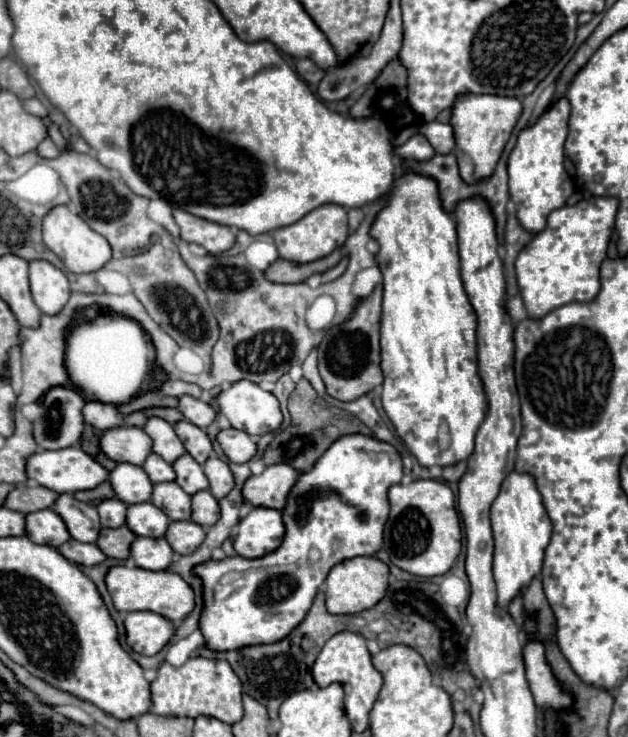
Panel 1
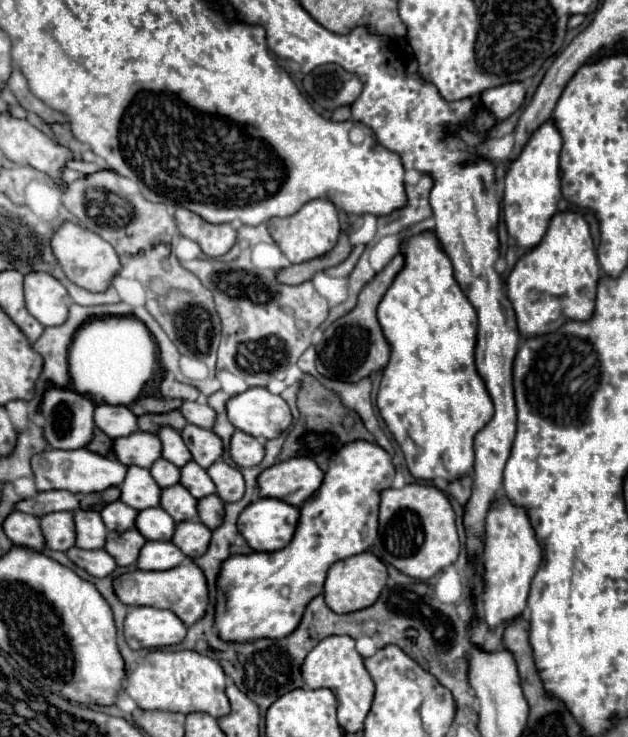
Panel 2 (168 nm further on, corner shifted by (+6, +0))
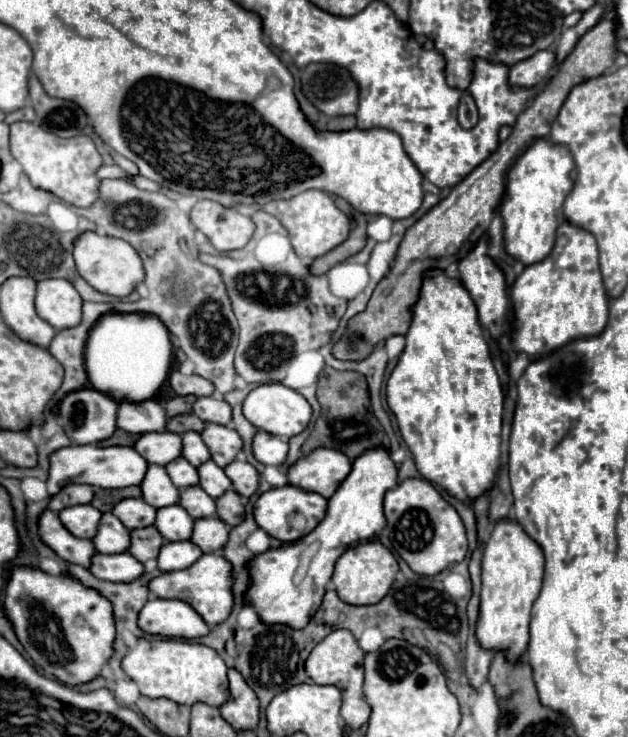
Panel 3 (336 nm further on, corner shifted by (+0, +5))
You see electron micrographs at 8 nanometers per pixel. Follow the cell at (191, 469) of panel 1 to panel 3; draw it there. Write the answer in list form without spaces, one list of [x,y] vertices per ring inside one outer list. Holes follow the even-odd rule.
[[[213,460],[203,462],[199,468],[199,486],[211,496],[211,498],[219,498],[225,490],[231,488],[231,480],[225,476],[223,468],[219,468]]]

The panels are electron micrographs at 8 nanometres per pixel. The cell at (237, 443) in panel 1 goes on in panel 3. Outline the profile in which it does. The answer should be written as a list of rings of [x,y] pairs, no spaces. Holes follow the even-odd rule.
[[[257,430],[251,448],[253,448],[253,456],[265,466],[281,466],[283,460],[287,458],[287,450],[289,450],[287,438],[273,436],[263,430]]]

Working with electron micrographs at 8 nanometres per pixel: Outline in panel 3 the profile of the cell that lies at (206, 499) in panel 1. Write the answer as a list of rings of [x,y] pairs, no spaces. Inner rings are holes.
[[[231,488],[227,490],[223,496],[219,496],[215,500],[217,504],[217,516],[227,524],[227,526],[237,526],[243,520],[243,504],[241,504],[241,496]]]

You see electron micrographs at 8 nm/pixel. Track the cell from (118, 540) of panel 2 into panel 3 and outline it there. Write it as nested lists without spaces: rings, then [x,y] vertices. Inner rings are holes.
[[[155,526],[131,530],[131,546],[129,554],[133,554],[139,562],[147,562],[149,558],[157,558],[159,548],[163,546],[163,536],[157,532]]]

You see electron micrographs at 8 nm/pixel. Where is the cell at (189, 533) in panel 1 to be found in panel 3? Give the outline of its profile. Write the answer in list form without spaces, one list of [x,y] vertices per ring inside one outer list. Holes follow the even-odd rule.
[[[215,516],[195,520],[191,542],[195,542],[203,552],[221,550],[225,546],[227,538],[229,538],[229,526],[223,520],[215,518]]]

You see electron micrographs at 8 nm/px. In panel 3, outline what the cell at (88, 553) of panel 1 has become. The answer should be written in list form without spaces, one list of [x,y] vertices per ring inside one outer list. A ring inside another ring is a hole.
[[[129,552],[123,554],[95,554],[89,566],[91,574],[109,582],[131,582],[143,574],[143,564]]]

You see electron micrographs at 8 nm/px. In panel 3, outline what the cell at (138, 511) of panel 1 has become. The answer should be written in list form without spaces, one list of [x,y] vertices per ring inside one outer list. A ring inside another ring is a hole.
[[[175,504],[175,506],[159,508],[153,526],[169,542],[189,540],[191,532],[193,532],[193,518],[179,504]]]

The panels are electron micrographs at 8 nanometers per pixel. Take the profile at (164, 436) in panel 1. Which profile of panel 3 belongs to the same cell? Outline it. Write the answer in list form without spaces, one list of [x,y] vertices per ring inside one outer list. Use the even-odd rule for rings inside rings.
[[[185,432],[185,434],[181,434],[181,438],[183,438],[181,456],[183,456],[185,460],[189,460],[195,468],[201,466],[203,462],[207,462],[207,460],[211,458],[211,454],[209,454],[207,446],[203,444],[199,432]]]

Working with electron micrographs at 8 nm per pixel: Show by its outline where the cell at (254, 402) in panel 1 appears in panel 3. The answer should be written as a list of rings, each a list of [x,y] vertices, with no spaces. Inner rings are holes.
[[[271,382],[271,384],[261,384],[247,394],[247,398],[243,402],[243,416],[259,430],[265,430],[275,436],[291,438],[291,436],[303,432],[305,426],[309,424],[311,406],[299,392],[287,388],[279,382]]]

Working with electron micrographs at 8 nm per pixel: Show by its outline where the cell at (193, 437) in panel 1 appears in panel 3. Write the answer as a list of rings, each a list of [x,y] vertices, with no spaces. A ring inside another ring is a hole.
[[[211,422],[205,424],[201,438],[211,452],[211,460],[221,468],[225,468],[243,446],[239,434],[233,428],[221,426],[221,424],[211,424]]]

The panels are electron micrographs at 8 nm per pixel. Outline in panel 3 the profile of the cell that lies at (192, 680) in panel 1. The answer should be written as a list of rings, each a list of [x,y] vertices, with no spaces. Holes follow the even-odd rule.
[[[139,638],[139,644],[129,650],[121,662],[125,674],[137,682],[139,690],[147,698],[169,698],[177,704],[195,704],[203,702],[209,706],[223,706],[229,694],[227,682],[227,664],[215,650],[197,642],[165,640],[165,638]]]

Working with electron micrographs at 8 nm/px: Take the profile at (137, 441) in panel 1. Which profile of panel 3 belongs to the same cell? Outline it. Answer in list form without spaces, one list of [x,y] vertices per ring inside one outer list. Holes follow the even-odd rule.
[[[147,432],[133,444],[133,448],[147,458],[149,464],[165,466],[181,454],[181,436],[173,432]]]

